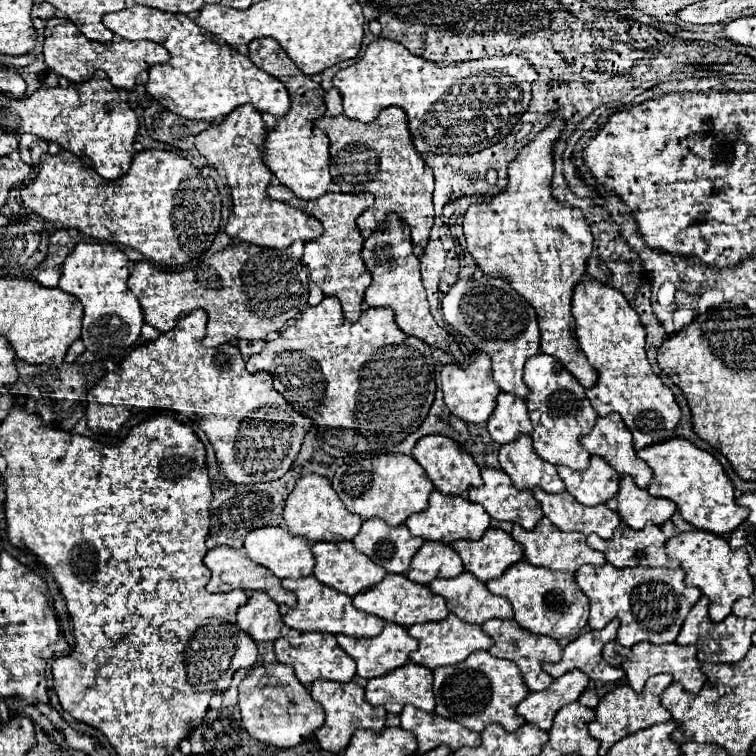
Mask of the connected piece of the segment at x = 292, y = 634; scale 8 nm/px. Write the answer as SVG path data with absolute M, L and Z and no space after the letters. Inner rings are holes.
M254 591L248 603L238 609L238 625L256 643L276 641L284 637L292 647L300 645L300 631L288 629L288 625L282 623L278 605L262 591Z

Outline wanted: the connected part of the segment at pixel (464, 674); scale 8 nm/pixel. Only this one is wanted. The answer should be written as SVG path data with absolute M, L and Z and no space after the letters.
M476 651L464 663L452 667L434 669L434 713L448 717L476 733L492 723L502 725L506 731L522 727L526 721L516 713L516 705L528 693L530 691L520 677L520 669L508 659L492 657L488 651Z

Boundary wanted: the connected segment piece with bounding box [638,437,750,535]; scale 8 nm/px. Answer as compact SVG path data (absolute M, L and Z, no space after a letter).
M674 437L664 443L640 449L638 457L644 459L654 471L652 483L648 485L648 493L652 497L666 497L674 501L678 505L680 515L696 529L724 535L734 531L748 517L750 510L736 505L734 485L726 477L720 461L712 453L698 449L694 443Z

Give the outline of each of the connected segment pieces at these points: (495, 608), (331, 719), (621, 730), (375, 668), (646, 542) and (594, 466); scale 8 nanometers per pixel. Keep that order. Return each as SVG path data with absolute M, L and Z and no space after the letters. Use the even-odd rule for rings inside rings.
M468 571L456 575L454 579L438 577L428 587L442 595L450 613L466 623L482 625L488 619L510 619L514 615L508 599L488 593L486 583L476 581L476 577L472 577Z
M314 681L312 683L312 699L316 703L320 703L324 707L326 713L326 721L324 725L316 731L316 739L320 743L320 747L324 751L332 751L338 753L342 749L346 749L352 733L356 729L384 729L384 719L386 719L386 711L382 707L374 707L364 699L364 689L352 681L348 683L336 683L336 681Z
M654 675L646 681L646 687L642 693L636 693L630 689L630 685L618 685L614 691L606 693L598 707L596 707L596 719L588 723L588 731L594 739L600 741L600 749L598 755L604 755L616 741L620 741L626 735L636 733L638 729L646 729L658 723L666 723L670 721L670 713L660 705L660 693L672 683L670 675Z
M386 623L382 633L376 637L364 637L364 639L354 639L348 635L338 633L336 635L340 647L356 661L356 675L364 677L364 679L372 679L372 677L380 677L386 675L398 667L402 667L408 661L408 655L418 647L418 641L414 637L408 635L406 627L396 625L396 623Z
M646 523L644 529L634 531L626 525L618 527L612 539L600 539L598 535L588 535L588 547L604 553L606 561L614 567L670 567L676 569L680 563L668 559L664 553L666 537L662 529L654 523Z
M590 457L590 467L586 471L558 467L558 475L566 483L566 491L584 505L606 503L616 495L620 481L620 475L600 457Z

